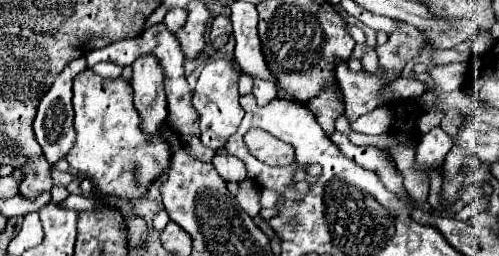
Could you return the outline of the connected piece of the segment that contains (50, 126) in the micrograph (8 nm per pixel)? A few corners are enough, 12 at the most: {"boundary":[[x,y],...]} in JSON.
{"boundary":[[71,61],[37,107],[37,143],[53,165],[73,149],[71,83],[87,69]]}

